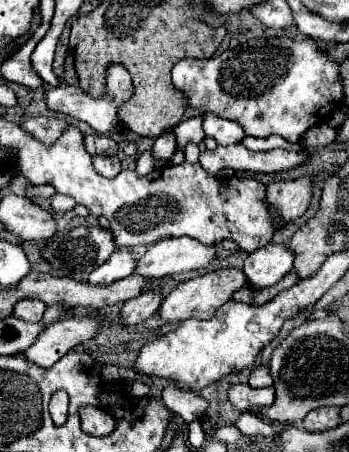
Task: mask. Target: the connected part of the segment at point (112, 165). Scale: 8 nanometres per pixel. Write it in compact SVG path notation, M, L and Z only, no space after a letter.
M93 156L93 166L101 176L107 176L107 178L115 178L121 172L121 164L119 164L119 160L115 156L113 158Z

